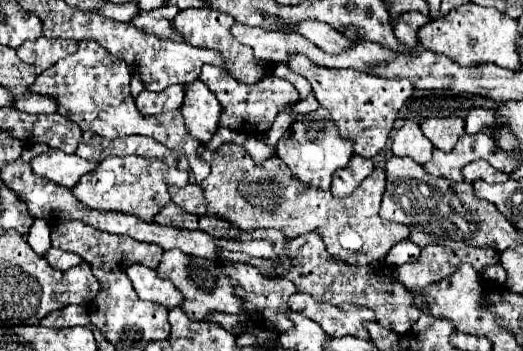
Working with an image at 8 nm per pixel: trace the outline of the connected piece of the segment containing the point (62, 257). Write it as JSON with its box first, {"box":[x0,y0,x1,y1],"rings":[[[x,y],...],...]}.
{"box":[44,248,84,272],"rings":[[[58,248],[48,250],[44,258],[48,260],[48,264],[50,264],[52,268],[56,268],[56,270],[60,270],[60,272],[66,272],[66,270],[70,270],[70,268],[74,268],[74,266],[80,266],[80,264],[84,262],[82,258],[78,258],[78,254],[62,252],[62,250],[58,250]]]}

